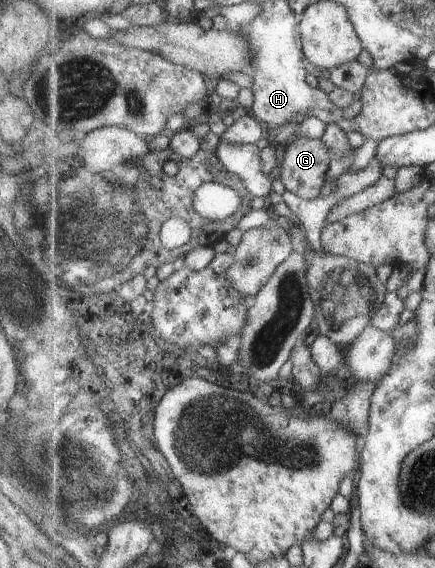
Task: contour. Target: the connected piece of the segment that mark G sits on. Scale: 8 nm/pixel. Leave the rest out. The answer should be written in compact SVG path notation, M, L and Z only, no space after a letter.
M299 136L283 156L278 176L284 188L304 199L321 197L333 159L332 149L321 138Z

